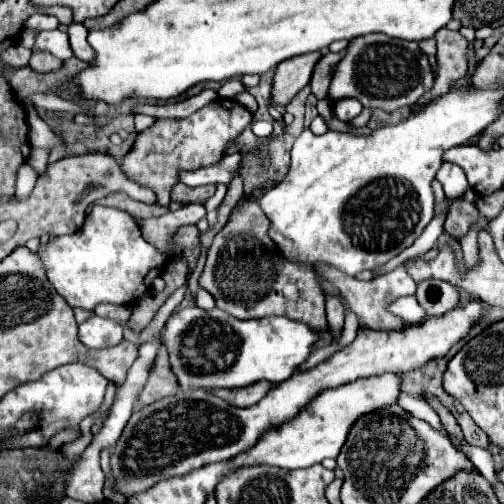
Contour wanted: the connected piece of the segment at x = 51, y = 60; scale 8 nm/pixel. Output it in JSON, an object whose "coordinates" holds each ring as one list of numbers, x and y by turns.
{"coordinates":[[32,51,30,63,28,63,34,71,38,73,48,73,48,71,56,71,62,67,62,61,58,61,56,57,52,57,50,53,44,51]]}

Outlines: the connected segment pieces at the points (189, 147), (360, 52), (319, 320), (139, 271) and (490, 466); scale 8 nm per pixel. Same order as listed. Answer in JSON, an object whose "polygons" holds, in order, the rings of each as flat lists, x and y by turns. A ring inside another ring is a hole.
{"polygons":[[[216,99,186,119,158,119,152,127,136,135,132,149,122,157,124,175,156,193,160,205,170,203,170,191,180,181,182,171,194,171,222,159,224,147,252,125,252,113,236,99]],[[370,33,350,41,346,57,338,63,332,85,330,99,336,101,340,97,356,97,364,107,396,111,400,107,414,105,426,91,434,85,434,71,428,63,428,57,422,53,416,41,390,39,384,33],[422,79,422,81,412,81]],[[250,199,228,223,216,233,208,251,206,267,200,277,200,287,216,297,216,307,234,315,236,319,254,319,266,315,288,315,292,319,320,329,320,341,312,349,330,345,328,333,324,335,326,321,326,297,316,281,316,275,306,265,292,265,280,257,272,239,268,237,268,219,264,217,256,199]],[[96,205,84,227,72,235,56,237,48,245,40,245,46,277,70,307,94,309,98,303,134,303,150,291,154,277,162,275,166,257,144,241,136,221,120,211]],[[464,443,462,445,462,449,470,455,470,459,472,459,472,463,476,465,476,469,480,469,480,473,484,473,484,477,486,479,490,479,490,483,494,485,494,463,492,463,492,457,490,457,490,453,486,453,486,449,478,449,478,447,472,447,472,445,468,445,468,443]]]}

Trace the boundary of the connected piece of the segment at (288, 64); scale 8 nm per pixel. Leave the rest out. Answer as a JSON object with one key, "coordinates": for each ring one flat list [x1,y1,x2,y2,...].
{"coordinates":[[320,51,316,53,306,53,304,57,292,57,288,61,282,61,276,67,274,75,274,89,272,89,272,99,288,105,288,101,304,87,310,83,312,69,316,61,322,57]]}

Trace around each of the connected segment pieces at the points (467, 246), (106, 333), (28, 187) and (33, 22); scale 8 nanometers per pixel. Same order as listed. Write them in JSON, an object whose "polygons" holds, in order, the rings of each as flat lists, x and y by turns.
{"polygons":[[[478,219,478,221,470,227,470,231,459,240,466,269,474,269,476,263,480,263,480,257,478,257,478,241,476,241,476,237,478,237,478,231,487,229,488,221,490,221,490,219]],[[98,315,90,317,80,325,80,341,90,349,102,349,112,347,122,341,122,323,112,319,102,319]],[[24,163,24,165,22,165,22,171,18,173,18,181,16,181,16,197,18,197,18,199,30,197,32,189,34,189,34,185,36,185,36,179,38,179,36,171,34,171,28,163]],[[36,13,26,21,26,27,28,29,56,29,58,27,58,19,50,17,50,15,38,15]]]}

